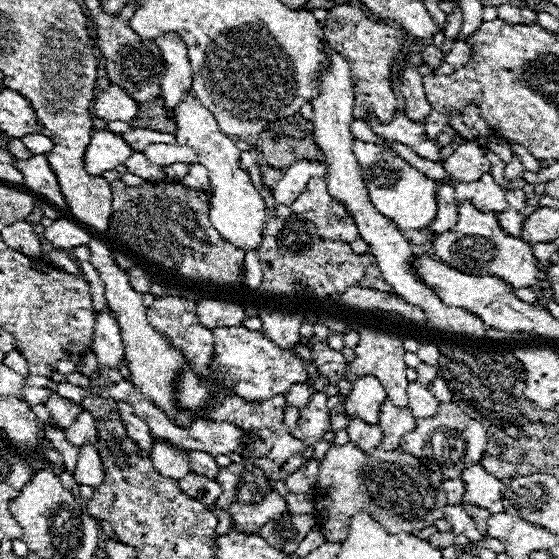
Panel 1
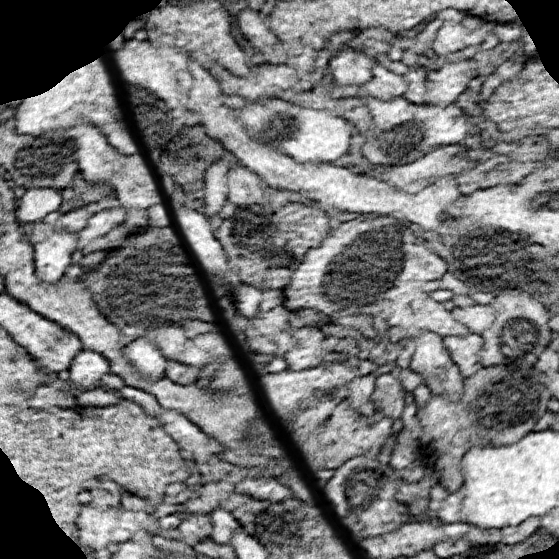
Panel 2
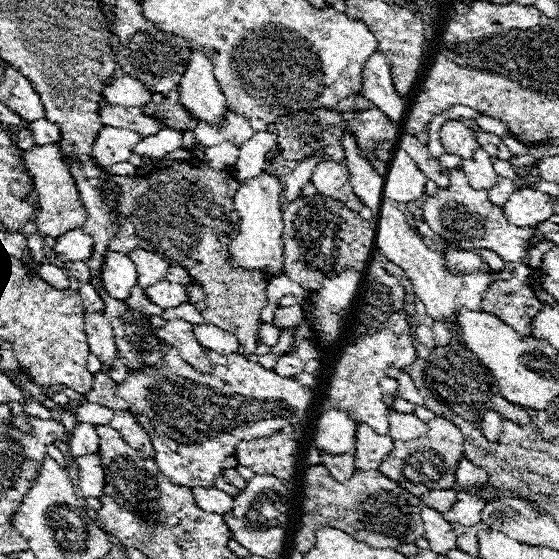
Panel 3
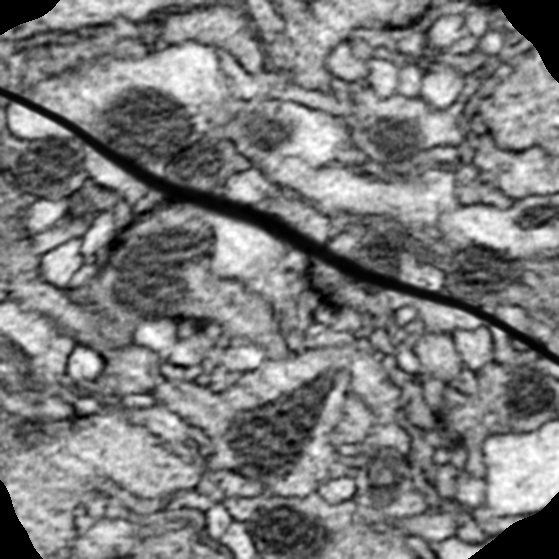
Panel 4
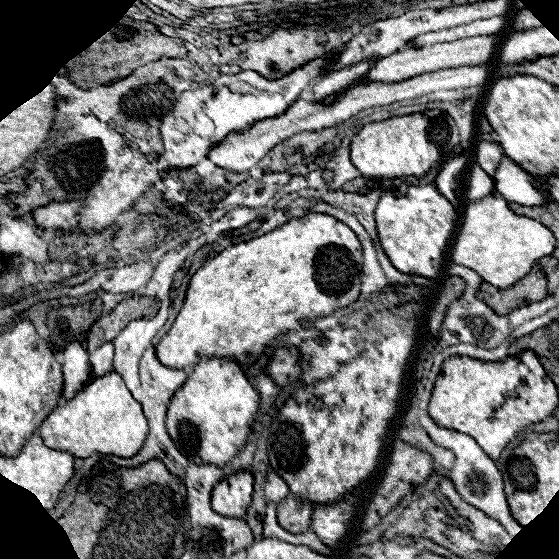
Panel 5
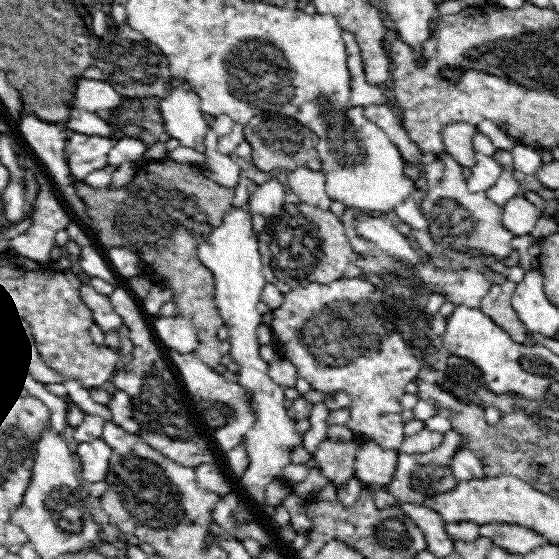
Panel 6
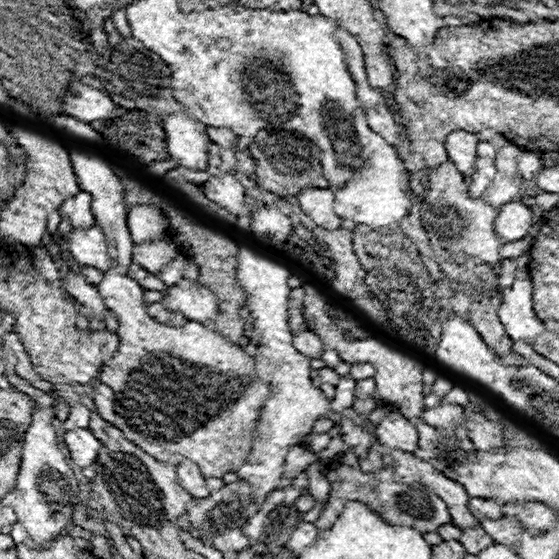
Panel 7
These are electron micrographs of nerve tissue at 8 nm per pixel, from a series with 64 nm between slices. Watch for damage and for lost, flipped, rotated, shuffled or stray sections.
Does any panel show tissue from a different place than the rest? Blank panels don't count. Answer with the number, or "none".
5

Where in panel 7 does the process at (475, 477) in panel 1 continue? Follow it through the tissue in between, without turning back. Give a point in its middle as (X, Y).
(482, 510)

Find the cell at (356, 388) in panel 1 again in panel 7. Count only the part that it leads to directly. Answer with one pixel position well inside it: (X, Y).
(357, 442)

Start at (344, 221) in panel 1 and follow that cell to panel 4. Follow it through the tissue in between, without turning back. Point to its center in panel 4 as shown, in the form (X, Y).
(248, 188)

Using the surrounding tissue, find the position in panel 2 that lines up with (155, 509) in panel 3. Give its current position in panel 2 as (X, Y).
(319, 534)

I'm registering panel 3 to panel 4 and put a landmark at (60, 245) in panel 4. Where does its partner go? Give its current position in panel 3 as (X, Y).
(119, 130)

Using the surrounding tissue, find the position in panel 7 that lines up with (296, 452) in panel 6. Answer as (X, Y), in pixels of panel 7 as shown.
(319, 420)

